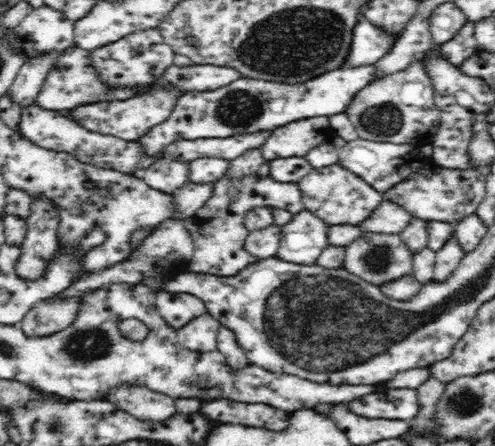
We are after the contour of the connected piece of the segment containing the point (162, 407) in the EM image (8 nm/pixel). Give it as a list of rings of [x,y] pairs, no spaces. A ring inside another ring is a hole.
[[[120,386],[118,390],[110,390],[108,400],[116,404],[120,410],[130,412],[138,420],[160,422],[176,414],[172,398],[156,394],[141,386]]]

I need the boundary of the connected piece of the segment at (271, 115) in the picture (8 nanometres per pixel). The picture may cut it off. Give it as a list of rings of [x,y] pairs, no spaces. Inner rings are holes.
[[[376,65],[343,67],[314,77],[303,84],[240,78],[214,91],[186,92],[178,98],[178,104],[170,117],[150,128],[138,142],[146,155],[153,155],[180,140],[226,139],[242,134],[272,131],[273,128],[288,124],[292,120],[316,116],[329,118],[345,113],[357,92],[373,82],[376,72]]]

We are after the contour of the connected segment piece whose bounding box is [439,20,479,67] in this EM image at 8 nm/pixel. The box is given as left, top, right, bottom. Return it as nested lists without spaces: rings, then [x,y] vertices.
[[[467,20],[448,42],[439,45],[442,56],[456,67],[479,51],[474,38],[474,24],[474,21]]]

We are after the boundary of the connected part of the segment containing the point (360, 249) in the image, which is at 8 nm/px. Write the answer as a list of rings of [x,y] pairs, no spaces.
[[[363,232],[345,246],[344,262],[341,268],[355,274],[370,284],[381,285],[398,280],[413,272],[413,252],[406,248],[399,234],[378,234]]]

